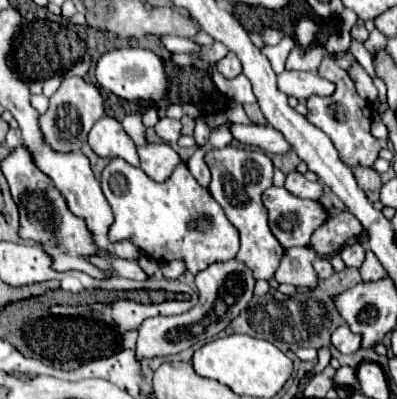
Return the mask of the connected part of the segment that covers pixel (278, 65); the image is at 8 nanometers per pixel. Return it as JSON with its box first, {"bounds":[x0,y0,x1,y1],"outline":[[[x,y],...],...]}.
{"bounds":[262,36,298,74],"outline":[[[286,36],[286,38],[282,38],[282,42],[280,42],[278,46],[266,46],[262,52],[264,52],[264,56],[270,60],[274,72],[278,74],[278,72],[284,70],[284,62],[286,62],[288,54],[290,54],[296,46],[298,46],[296,38],[294,38],[294,36]]]}

